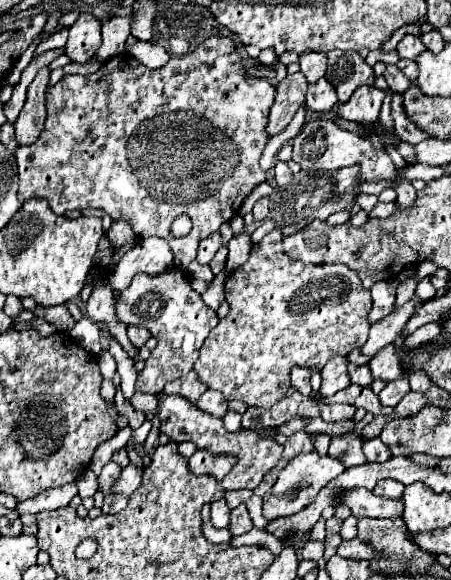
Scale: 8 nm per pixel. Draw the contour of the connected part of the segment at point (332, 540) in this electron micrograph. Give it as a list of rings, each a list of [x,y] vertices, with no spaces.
[[[336,517],[326,521],[326,551],[324,551],[324,559],[326,561],[332,555],[336,555],[336,549],[342,543],[342,539],[340,539],[340,525],[342,525],[342,521],[336,519]]]

